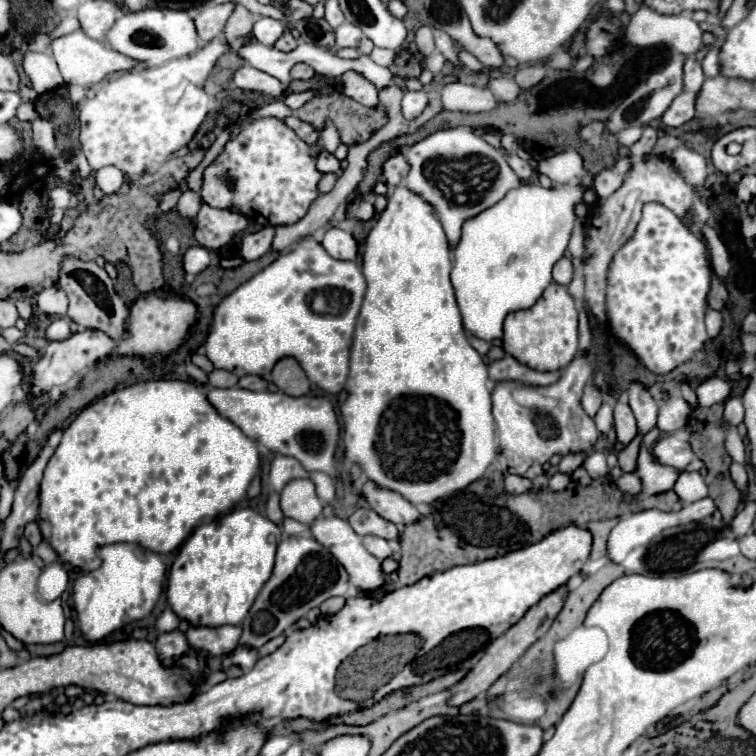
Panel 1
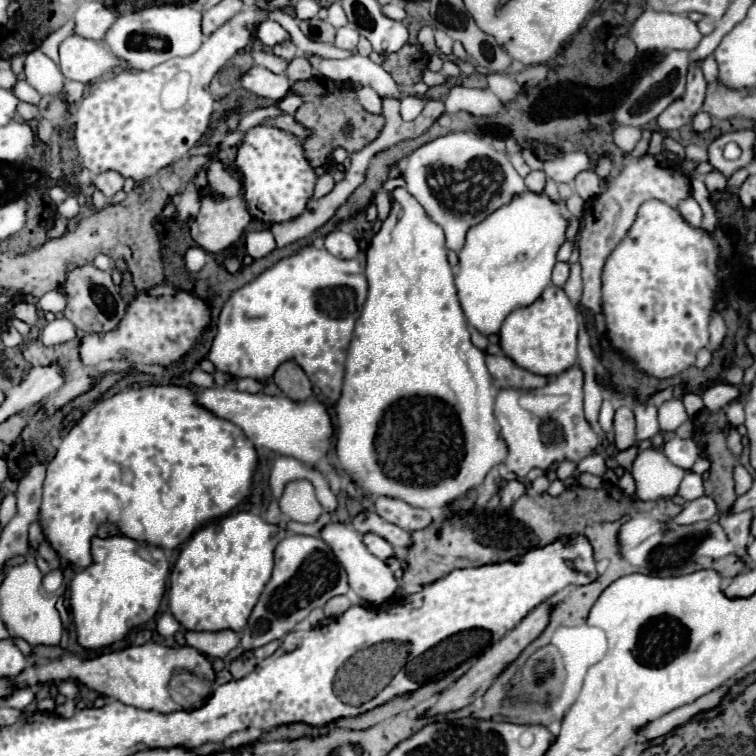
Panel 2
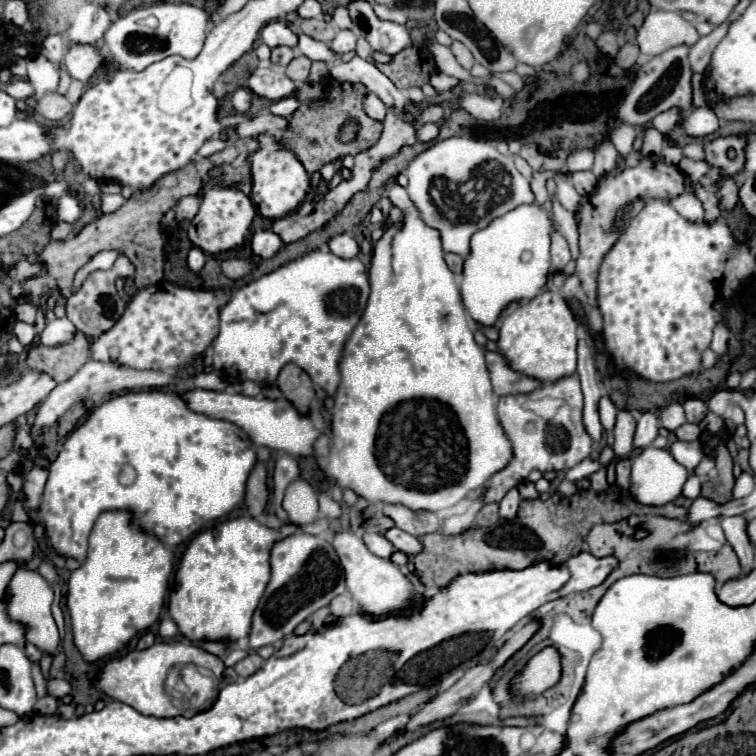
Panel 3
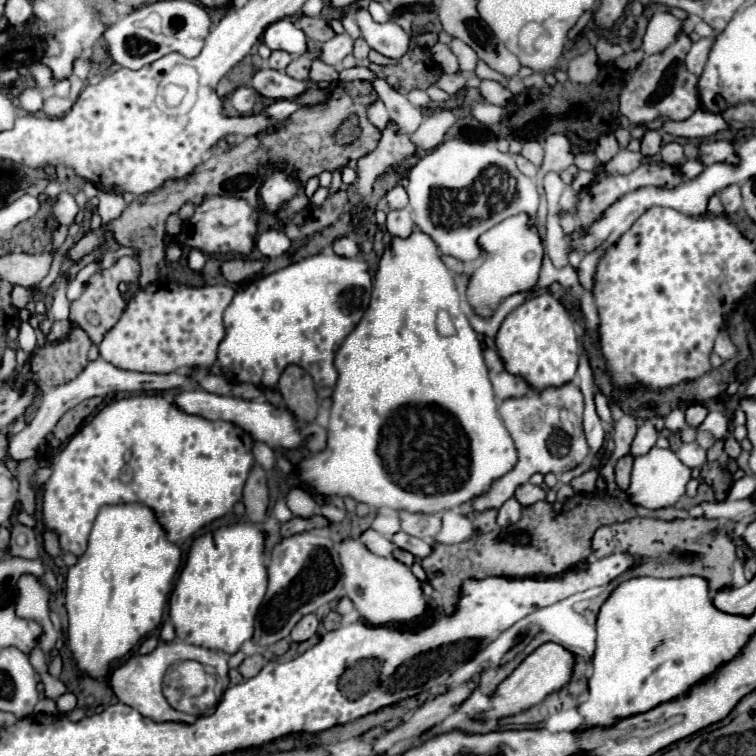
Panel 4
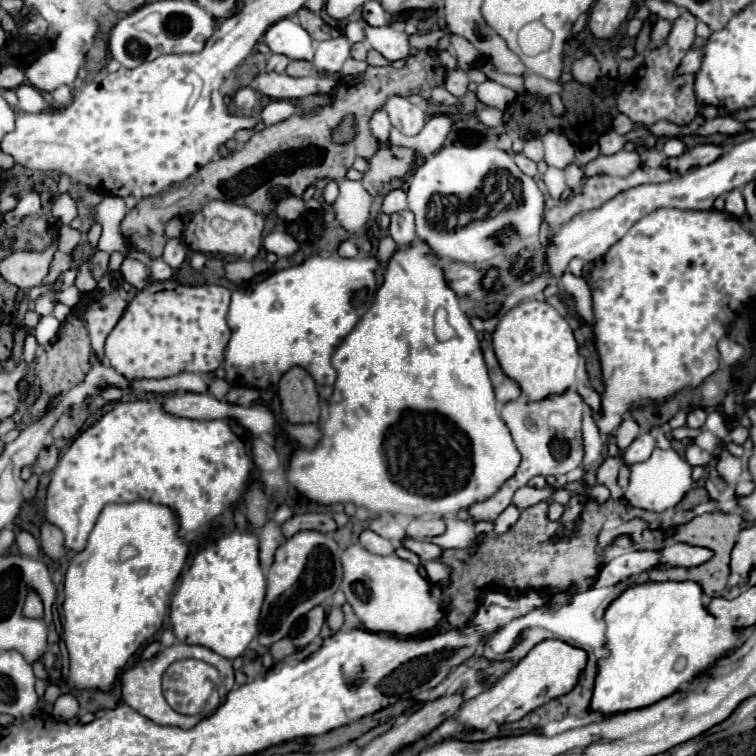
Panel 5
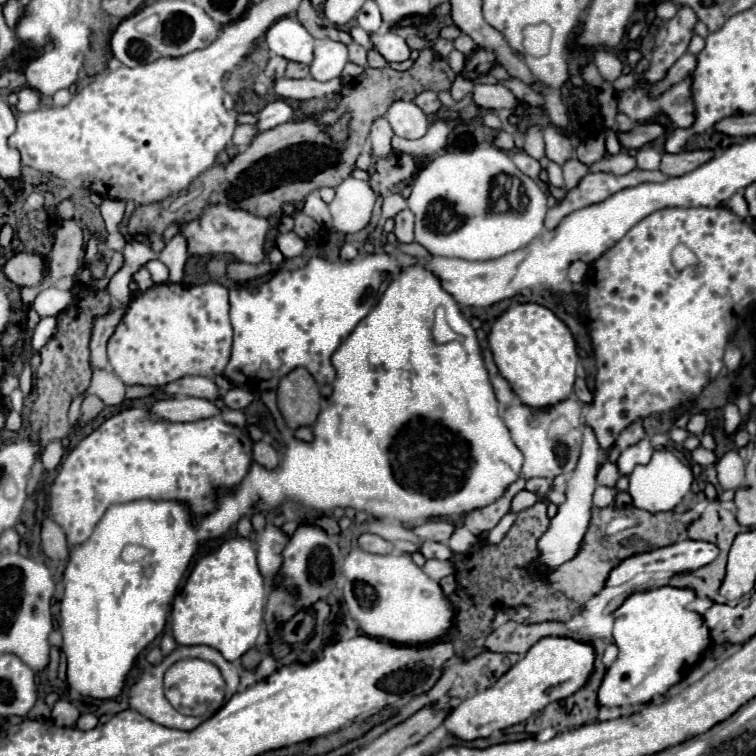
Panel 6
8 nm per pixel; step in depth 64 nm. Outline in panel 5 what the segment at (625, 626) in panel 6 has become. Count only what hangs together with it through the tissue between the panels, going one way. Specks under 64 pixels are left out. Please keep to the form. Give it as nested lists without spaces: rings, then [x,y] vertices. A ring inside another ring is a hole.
[[[646,582],[634,584],[616,598],[606,610],[606,646],[610,648],[610,656],[598,662],[600,674],[596,676],[594,696],[590,710],[598,710],[604,716],[628,712],[636,708],[650,706],[678,690],[682,682],[688,682],[696,676],[698,670],[708,666],[712,660],[718,660],[724,652],[734,650],[736,632],[734,624],[720,624],[716,618],[708,614],[702,604],[702,588],[696,582]]]

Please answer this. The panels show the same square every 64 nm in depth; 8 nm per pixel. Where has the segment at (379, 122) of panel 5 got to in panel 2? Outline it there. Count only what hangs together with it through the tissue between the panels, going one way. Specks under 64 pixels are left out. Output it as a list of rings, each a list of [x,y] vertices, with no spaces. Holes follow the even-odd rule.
[[[356,88],[358,94],[358,102],[370,112],[370,114],[382,114],[382,98],[376,96],[376,92],[372,92],[372,88]]]

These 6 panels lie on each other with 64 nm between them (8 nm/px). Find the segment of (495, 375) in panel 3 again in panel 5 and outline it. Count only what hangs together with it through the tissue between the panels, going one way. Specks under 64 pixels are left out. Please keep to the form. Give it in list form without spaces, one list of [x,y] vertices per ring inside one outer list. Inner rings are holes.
[[[486,348],[484,350],[484,360],[486,360],[486,366],[488,366],[488,372],[490,372],[490,380],[494,384],[494,392],[496,392],[496,400],[500,404],[506,404],[506,402],[512,402],[516,398],[520,398],[520,388],[514,380],[510,380],[508,376],[504,376],[504,372],[500,370],[500,364],[494,356],[494,350],[492,348]]]

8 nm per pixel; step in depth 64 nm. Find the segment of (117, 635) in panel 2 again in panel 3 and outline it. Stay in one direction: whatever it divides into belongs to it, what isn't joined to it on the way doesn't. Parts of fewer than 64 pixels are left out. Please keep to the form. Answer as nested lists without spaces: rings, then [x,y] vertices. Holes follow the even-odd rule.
[[[108,510],[102,512],[90,532],[90,546],[86,562],[72,570],[68,580],[66,606],[72,618],[74,644],[86,662],[98,662],[114,656],[122,650],[136,634],[148,630],[162,612],[164,596],[168,592],[170,574],[174,570],[174,554],[152,534],[144,532],[132,522],[130,510]]]

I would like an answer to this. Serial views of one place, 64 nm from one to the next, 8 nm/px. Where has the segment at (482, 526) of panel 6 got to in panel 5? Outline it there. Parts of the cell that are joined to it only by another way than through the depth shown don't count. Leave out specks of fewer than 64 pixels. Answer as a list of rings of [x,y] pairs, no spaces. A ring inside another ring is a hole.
[[[566,390],[560,396],[550,396],[542,402],[530,402],[530,400],[514,400],[504,404],[502,408],[502,418],[514,438],[516,448],[522,454],[522,462],[520,468],[516,472],[516,476],[508,482],[504,482],[504,486],[500,488],[500,492],[480,504],[474,504],[472,508],[468,508],[468,522],[476,524],[476,522],[494,522],[512,502],[512,496],[518,488],[526,486],[526,482],[534,476],[558,476],[558,474],[568,474],[570,470],[578,468],[584,456],[584,444],[582,444],[582,432],[580,432],[580,422],[582,422],[582,408],[584,402],[578,396],[576,390]],[[552,414],[560,416],[556,418],[562,420],[564,424],[556,426],[552,420]]]

